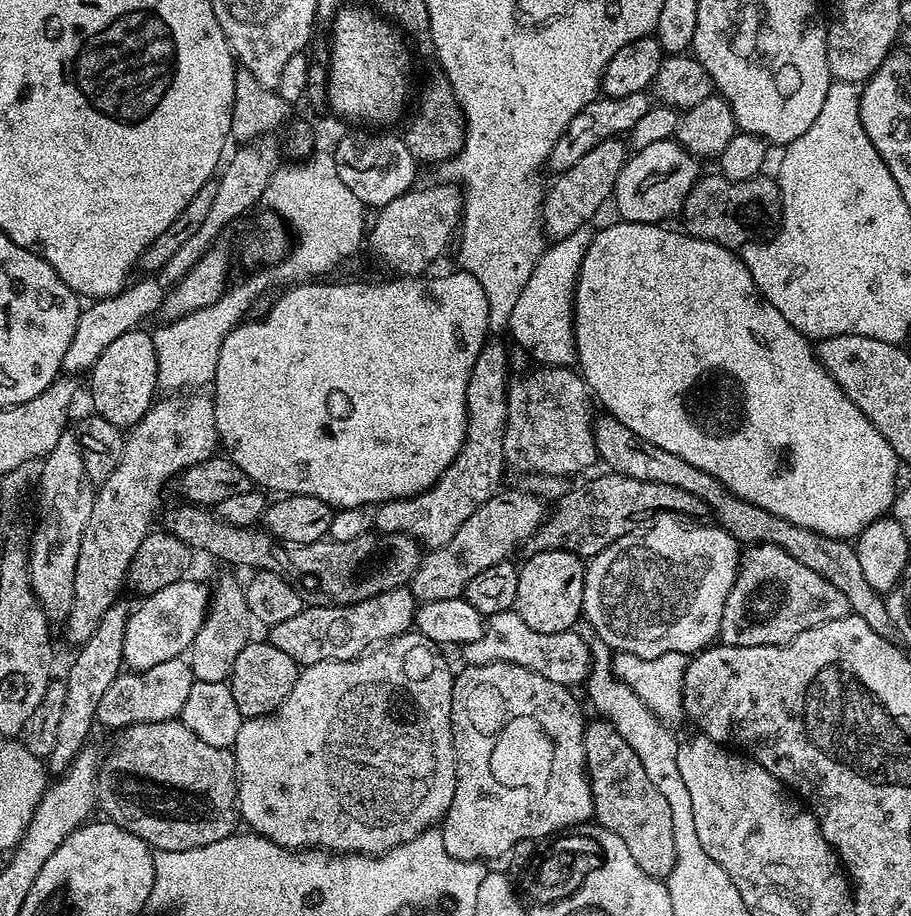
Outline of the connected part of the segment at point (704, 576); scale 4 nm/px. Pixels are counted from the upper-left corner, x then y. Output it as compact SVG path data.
M674 516L659 517L643 530L618 538L587 561L583 619L596 628L599 643L616 652L629 652L643 660L667 652L695 654L709 647L720 635L722 606L726 606L726 594L734 586L741 555L740 541L724 528Z

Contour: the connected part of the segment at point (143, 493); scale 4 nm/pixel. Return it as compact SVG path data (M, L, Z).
M176 394L173 400L157 399L145 416L136 424L135 428L127 433L122 458L110 474L99 485L92 501L90 522L86 522L82 534L82 546L78 550L78 566L74 574L74 598L70 606L70 614L66 621L64 636L73 646L85 644L94 634L98 622L102 622L102 614L110 610L112 604L117 603L120 587L126 584L128 567L138 554L138 546L142 546L144 536L136 536L136 516L132 511L139 504L148 504L160 492L160 487L167 480L175 481L180 473L185 472L190 466L201 464L217 451L218 437L216 434L216 406L211 395L204 394Z

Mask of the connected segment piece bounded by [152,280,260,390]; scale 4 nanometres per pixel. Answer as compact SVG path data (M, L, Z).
M248 280L245 284L233 283L210 306L202 310L187 312L177 320L161 323L160 329L155 329L152 341L158 354L157 385L161 389L176 388L172 390L200 390L203 384L211 385L216 379L216 367L218 366L218 354L222 350L222 342L228 337L229 332L245 319L244 311L252 304L252 299L260 292L260 284L256 280Z

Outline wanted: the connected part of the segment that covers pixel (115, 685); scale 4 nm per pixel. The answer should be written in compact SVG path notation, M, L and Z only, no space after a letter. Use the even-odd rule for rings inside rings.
M184 656L170 658L170 662L158 662L158 666L150 666L144 672L121 671L116 680L110 682L106 694L102 694L102 702L98 702L96 724L123 730L145 720L177 719L186 706L193 683L192 666Z

